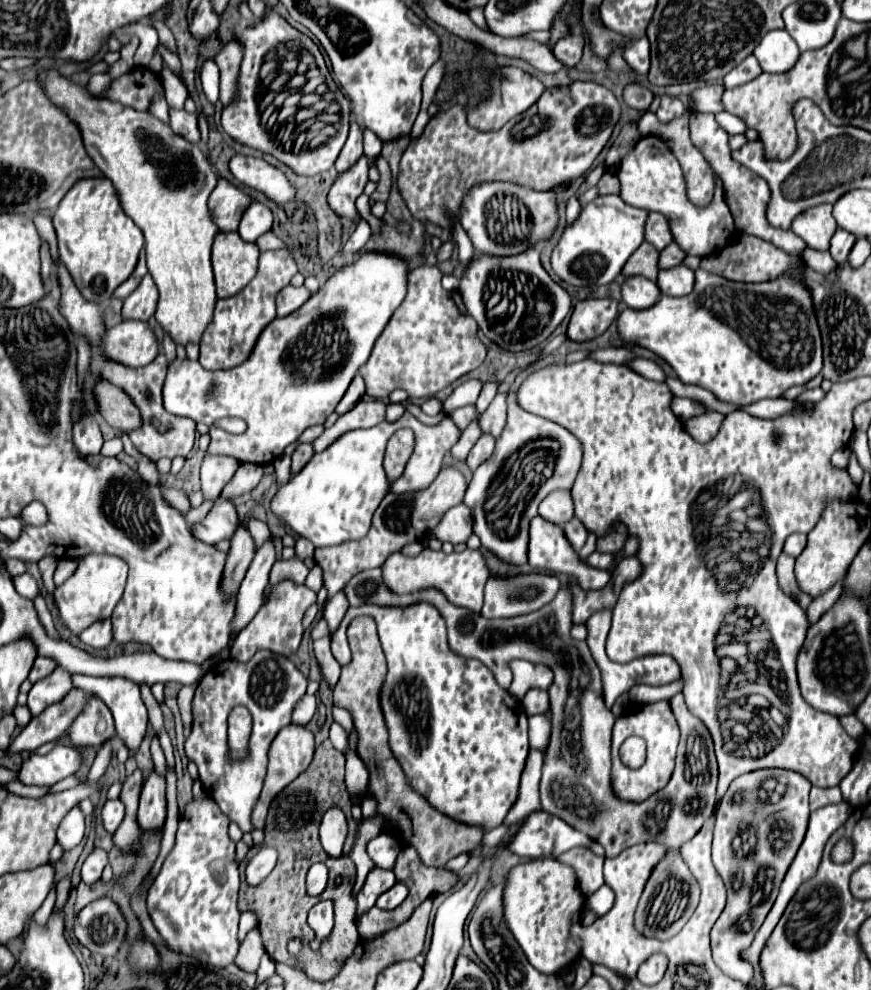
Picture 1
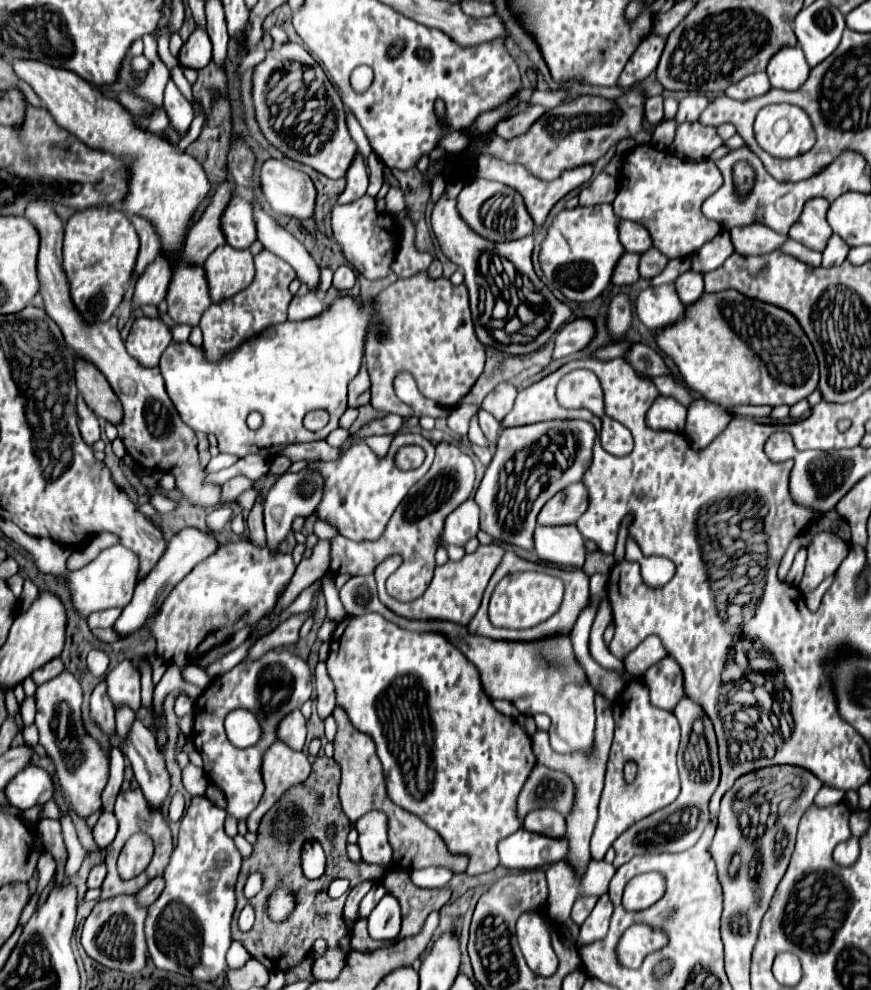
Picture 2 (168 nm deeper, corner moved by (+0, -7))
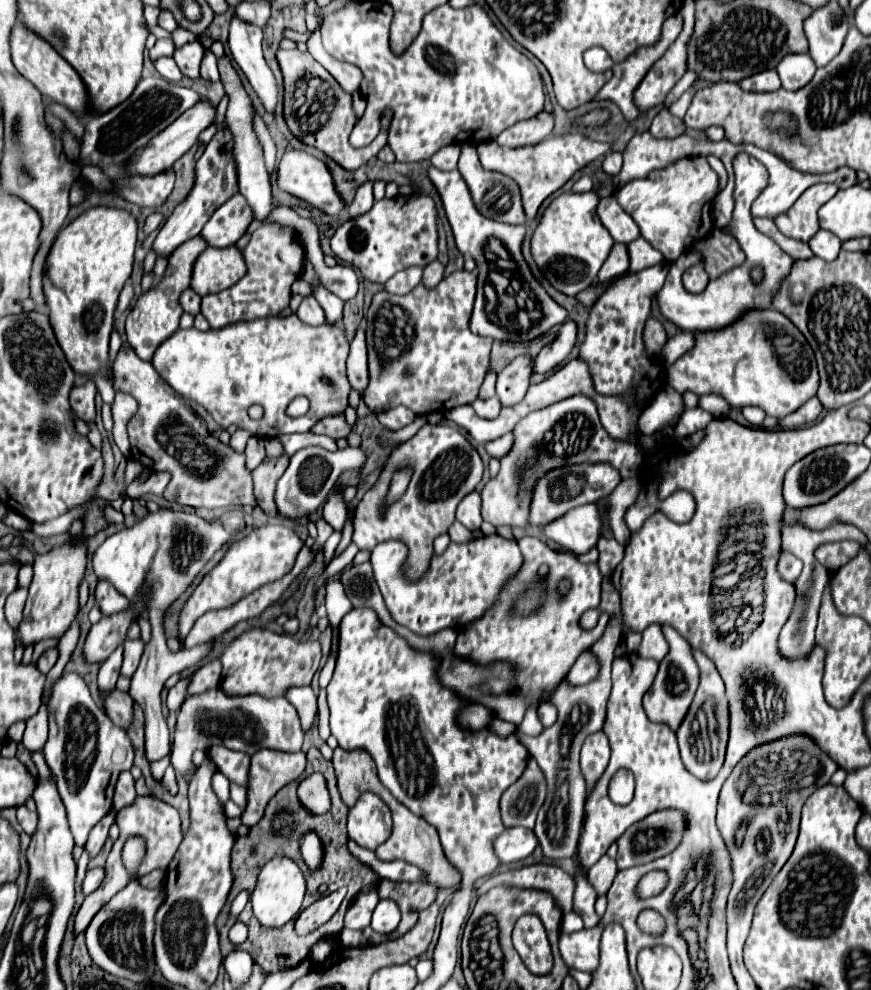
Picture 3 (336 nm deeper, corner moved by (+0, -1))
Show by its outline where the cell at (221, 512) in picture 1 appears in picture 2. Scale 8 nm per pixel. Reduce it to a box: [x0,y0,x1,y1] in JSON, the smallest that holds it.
[113,526,219,636]

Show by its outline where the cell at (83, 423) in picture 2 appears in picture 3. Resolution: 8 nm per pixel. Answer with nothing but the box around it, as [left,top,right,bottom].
[69,380,97,422]

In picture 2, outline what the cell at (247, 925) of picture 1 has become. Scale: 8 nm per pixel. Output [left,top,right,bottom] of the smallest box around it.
[227,942,251,968]

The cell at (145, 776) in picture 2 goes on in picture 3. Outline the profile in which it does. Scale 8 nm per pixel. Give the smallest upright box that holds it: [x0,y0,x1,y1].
[103,690,133,728]

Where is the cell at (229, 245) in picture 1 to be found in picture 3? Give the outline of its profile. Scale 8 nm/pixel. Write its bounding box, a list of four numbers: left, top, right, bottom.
[191,248,247,296]

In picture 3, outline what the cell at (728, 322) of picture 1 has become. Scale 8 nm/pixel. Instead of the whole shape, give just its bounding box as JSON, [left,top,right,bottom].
[667,310,819,418]

